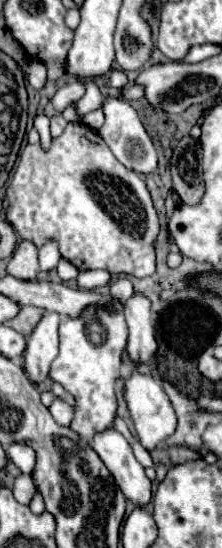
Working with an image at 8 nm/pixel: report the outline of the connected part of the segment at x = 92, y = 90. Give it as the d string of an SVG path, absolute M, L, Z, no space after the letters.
M86 79L86 92L82 98L76 102L77 111L81 116L85 116L90 111L99 108L104 100L102 93L93 79Z

